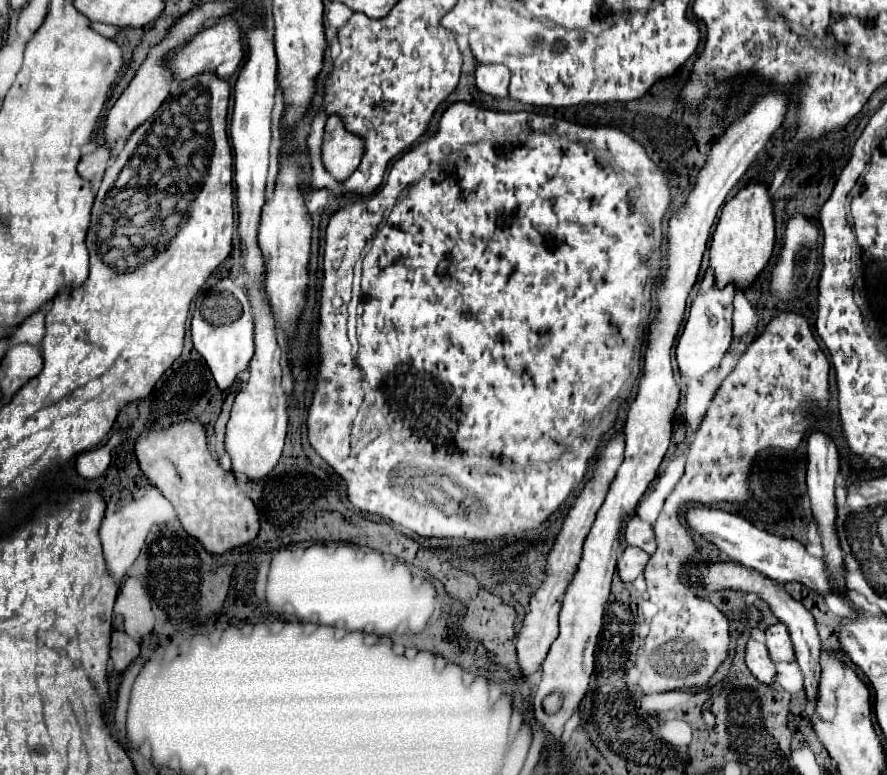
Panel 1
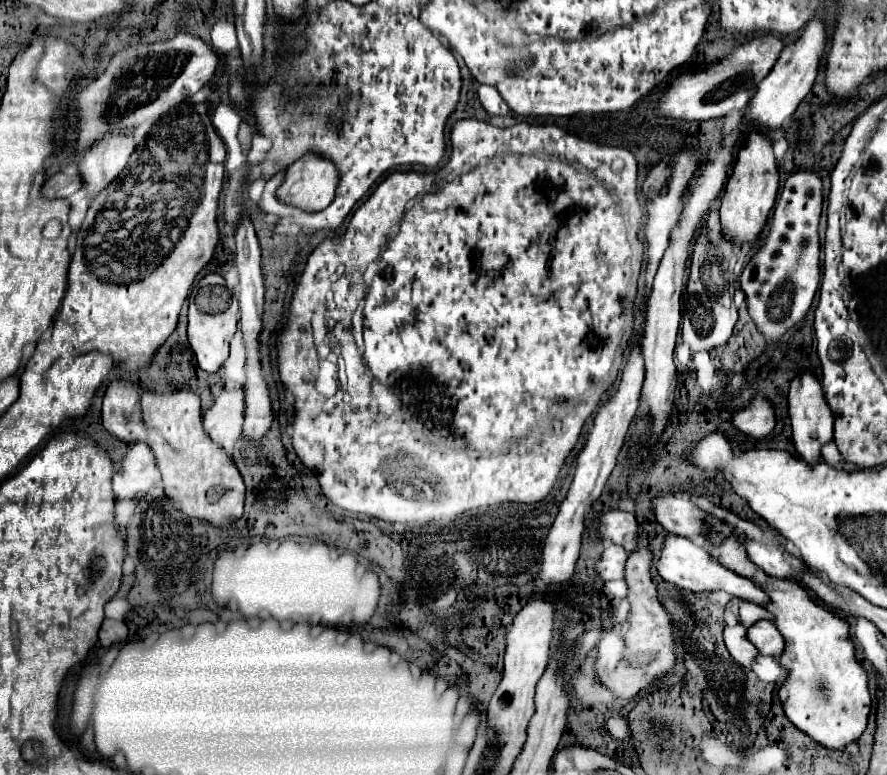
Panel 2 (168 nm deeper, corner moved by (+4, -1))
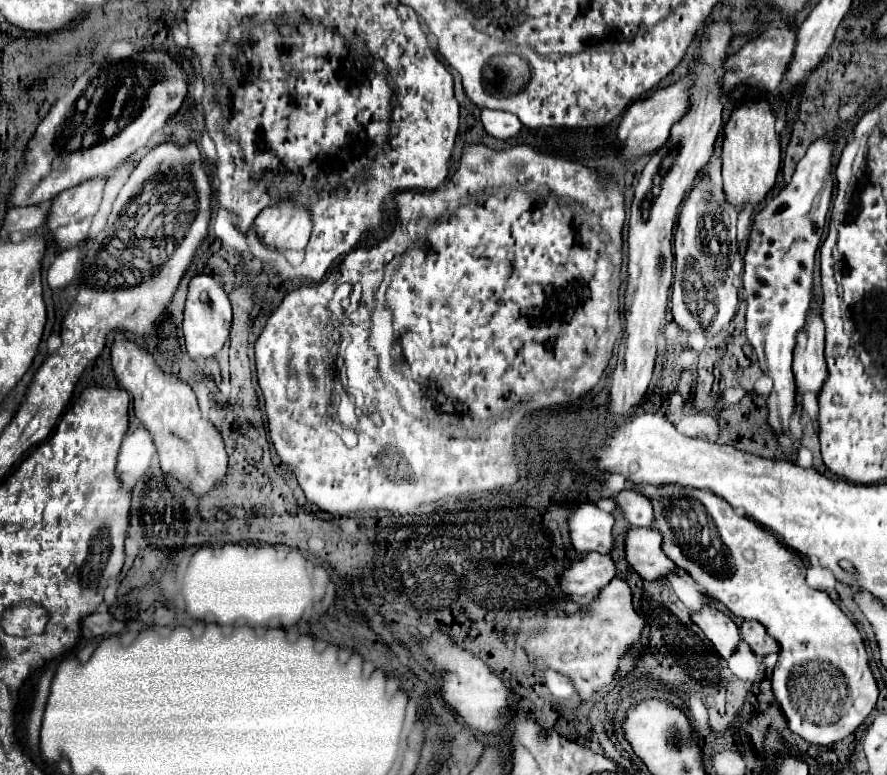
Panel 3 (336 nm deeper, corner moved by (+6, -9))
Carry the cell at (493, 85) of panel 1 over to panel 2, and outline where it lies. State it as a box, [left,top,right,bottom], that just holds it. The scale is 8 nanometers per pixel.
[479,85,511,115]

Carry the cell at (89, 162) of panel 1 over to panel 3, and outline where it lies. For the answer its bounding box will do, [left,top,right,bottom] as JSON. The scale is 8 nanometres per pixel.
[3,205,47,233]

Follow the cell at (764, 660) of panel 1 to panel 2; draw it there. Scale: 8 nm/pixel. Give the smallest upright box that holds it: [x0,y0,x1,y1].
[723,623,757,667]

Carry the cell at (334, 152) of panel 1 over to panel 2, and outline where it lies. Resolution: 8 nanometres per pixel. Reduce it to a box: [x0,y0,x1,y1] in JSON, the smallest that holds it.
[275,155,339,213]

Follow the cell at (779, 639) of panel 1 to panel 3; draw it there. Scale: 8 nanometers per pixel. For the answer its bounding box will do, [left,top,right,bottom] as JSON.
[741,621,779,657]

